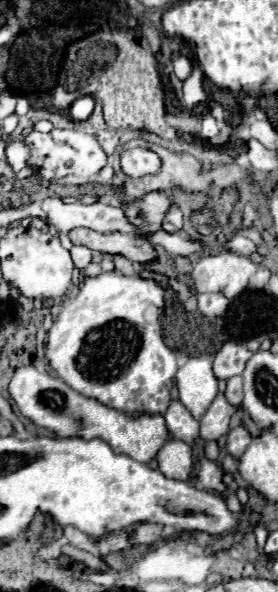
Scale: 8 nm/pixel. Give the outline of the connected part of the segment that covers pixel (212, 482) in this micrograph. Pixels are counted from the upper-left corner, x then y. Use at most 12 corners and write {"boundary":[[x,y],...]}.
{"boundary":[[196,453],[196,489],[228,491],[216,461]]}

